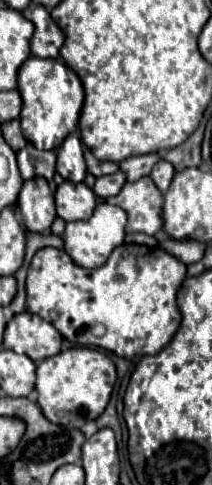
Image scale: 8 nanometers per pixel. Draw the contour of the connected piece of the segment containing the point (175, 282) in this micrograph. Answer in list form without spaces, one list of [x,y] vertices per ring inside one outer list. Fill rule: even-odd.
[[[120,245],[116,247],[108,261],[96,269],[84,269],[76,265],[64,251],[46,247],[40,249],[28,269],[26,277],[26,311],[36,313],[48,323],[52,323],[62,337],[78,345],[94,345],[108,349],[120,357],[132,359],[134,355],[154,355],[174,337],[180,325],[180,311],[176,307],[176,291],[186,277],[186,265],[174,255],[166,253],[160,247],[144,245]],[[94,325],[104,325],[106,333],[102,337],[92,335]]]

